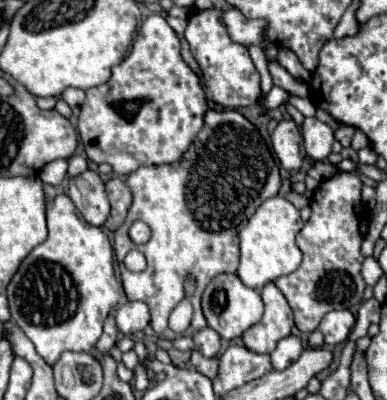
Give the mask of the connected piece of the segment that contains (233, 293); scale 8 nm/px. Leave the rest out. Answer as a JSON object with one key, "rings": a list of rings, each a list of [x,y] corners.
{"rings":[[[219,274],[211,280],[211,284],[205,288],[203,298],[203,314],[207,318],[209,328],[213,328],[221,338],[225,340],[233,340],[243,336],[243,332],[247,328],[251,328],[253,324],[257,324],[263,316],[263,300],[261,294],[253,288],[247,288],[237,274]]]}

